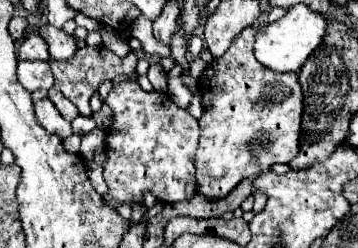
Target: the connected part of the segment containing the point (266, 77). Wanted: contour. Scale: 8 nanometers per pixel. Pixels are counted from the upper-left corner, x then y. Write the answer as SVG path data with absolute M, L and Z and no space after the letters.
M250 26L242 30L242 34L238 34L238 38L234 38L234 42L230 44L230 50L226 50L222 58L214 58L198 78L204 114L198 120L200 140L194 154L194 166L198 194L210 200L224 198L224 194L230 194L242 178L258 176L262 170L270 170L278 162L286 164L298 154L302 120L302 88L298 86L298 76L294 72L280 74L260 66L252 52L254 36L256 28Z

